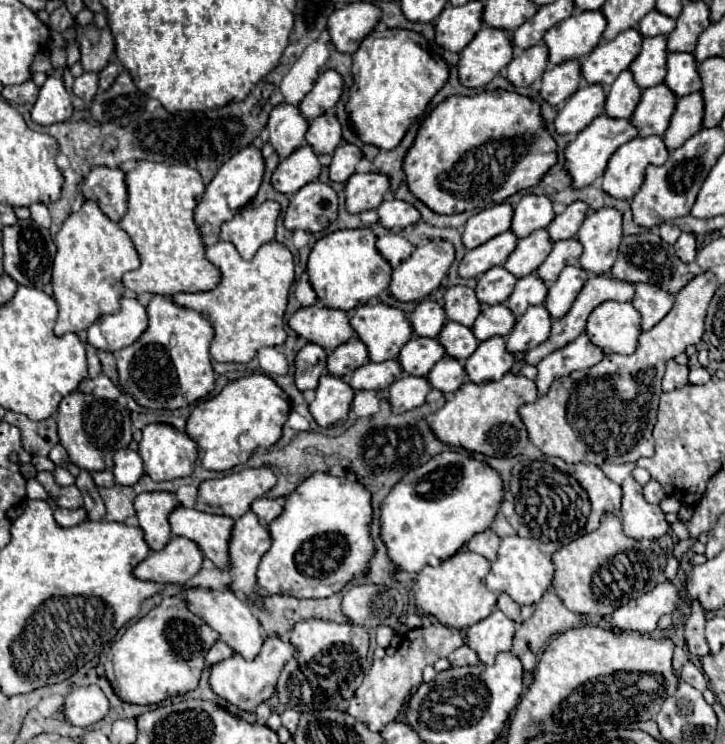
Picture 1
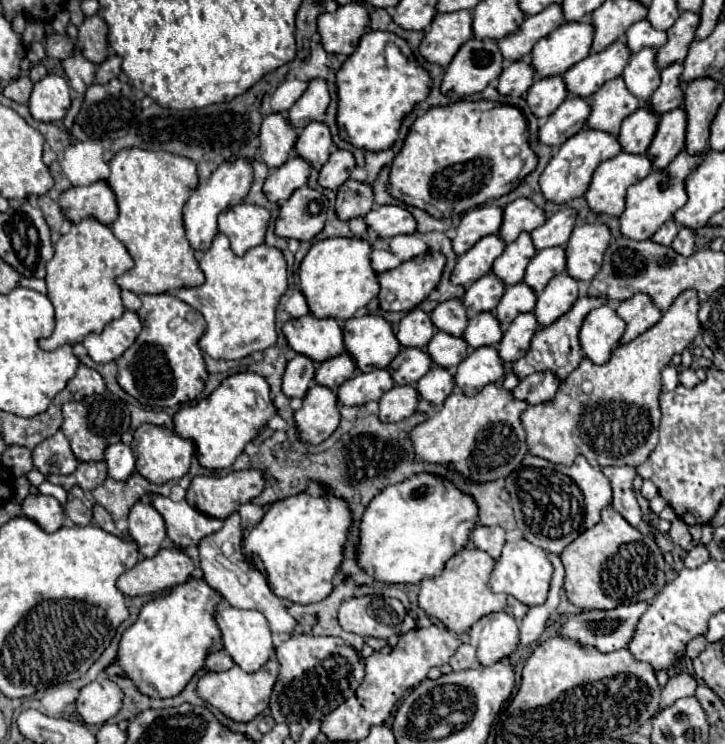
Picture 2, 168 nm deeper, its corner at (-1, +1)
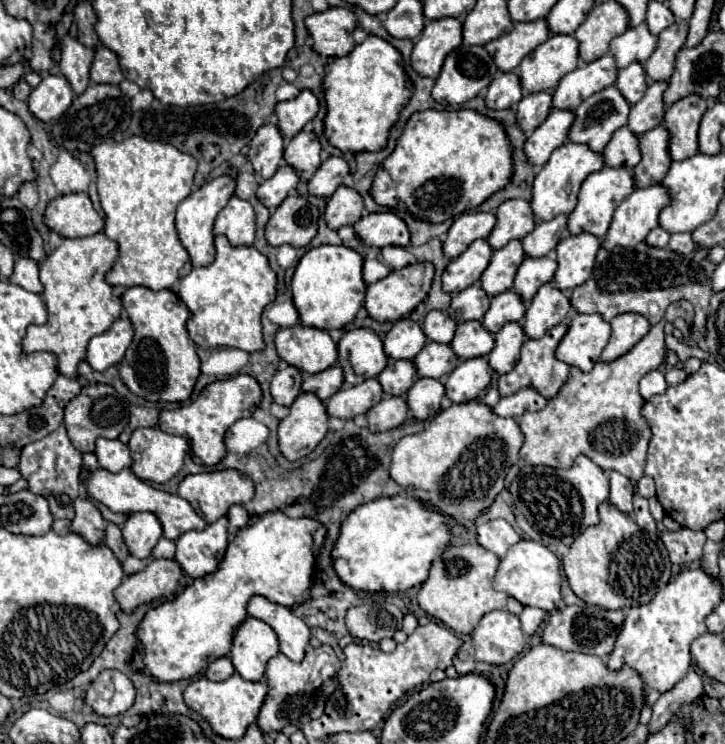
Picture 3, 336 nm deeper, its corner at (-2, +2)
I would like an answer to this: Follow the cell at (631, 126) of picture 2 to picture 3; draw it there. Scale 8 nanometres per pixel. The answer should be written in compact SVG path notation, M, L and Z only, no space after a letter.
M620 127L614 135L612 141L604 149L606 165L628 165L630 169L640 163L640 143L638 137L628 129Z

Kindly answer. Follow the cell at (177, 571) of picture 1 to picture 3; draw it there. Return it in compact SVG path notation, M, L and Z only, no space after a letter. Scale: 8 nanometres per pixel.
M152 559L144 571L124 577L114 591L114 597L122 611L132 613L142 603L172 595L180 577L182 569L174 559Z

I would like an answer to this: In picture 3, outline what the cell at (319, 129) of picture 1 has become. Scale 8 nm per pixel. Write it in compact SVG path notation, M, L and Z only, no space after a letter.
M300 131L284 149L284 159L296 171L316 171L322 165L320 139L314 131Z

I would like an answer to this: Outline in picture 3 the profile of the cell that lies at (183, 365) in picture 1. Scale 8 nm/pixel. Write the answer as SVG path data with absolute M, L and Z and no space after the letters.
M146 287L126 289L122 295L122 305L134 325L134 339L124 359L118 363L120 379L134 395L142 397L144 401L188 401L200 377L200 359L196 355L196 345L188 337L186 329L190 309L174 291L150 291Z

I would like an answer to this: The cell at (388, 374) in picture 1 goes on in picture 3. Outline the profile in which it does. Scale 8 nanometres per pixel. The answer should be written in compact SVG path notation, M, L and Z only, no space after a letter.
M370 377L358 385L344 385L344 389L328 399L326 411L330 417L352 419L360 413L368 413L368 409L372 409L372 405L376 405L382 397L382 385L376 377Z

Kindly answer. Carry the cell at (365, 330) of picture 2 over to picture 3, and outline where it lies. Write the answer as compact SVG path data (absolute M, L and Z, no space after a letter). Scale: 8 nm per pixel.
M368 327L346 331L338 345L340 349L348 349L354 373L362 379L376 377L388 363L380 335Z

